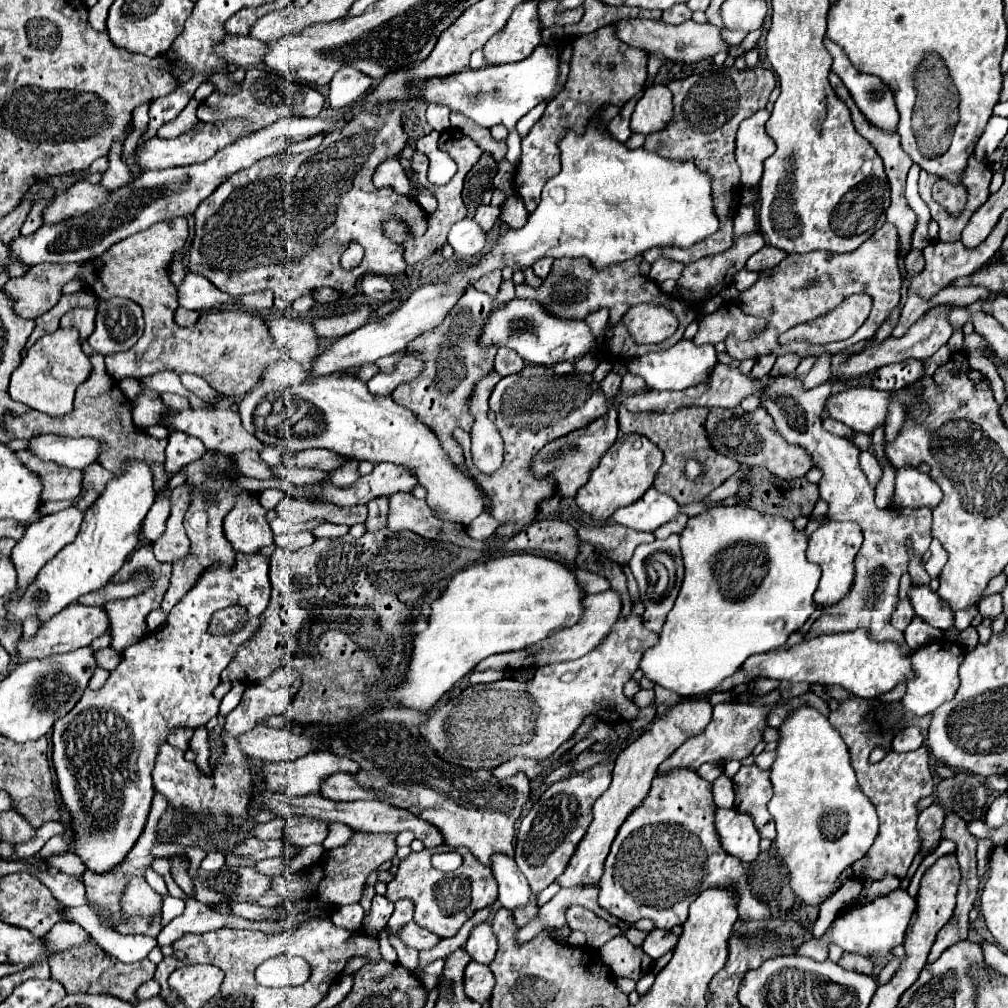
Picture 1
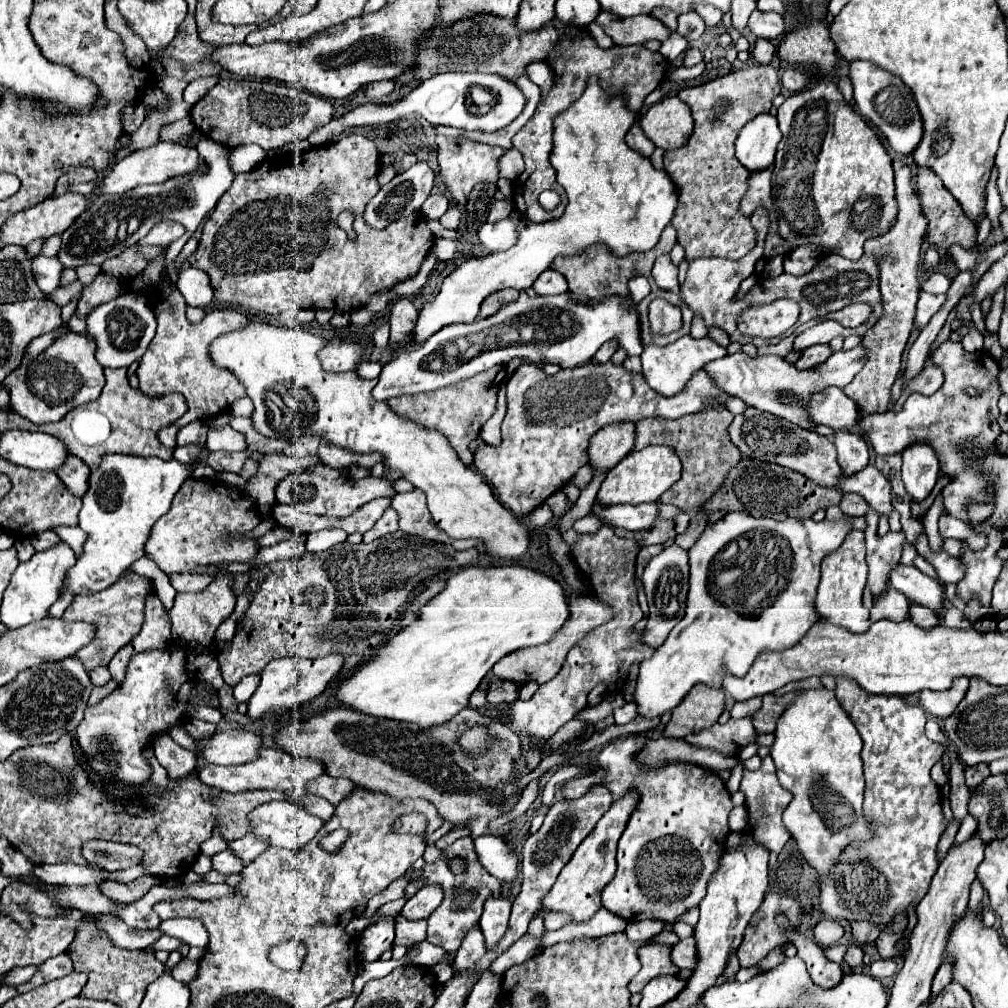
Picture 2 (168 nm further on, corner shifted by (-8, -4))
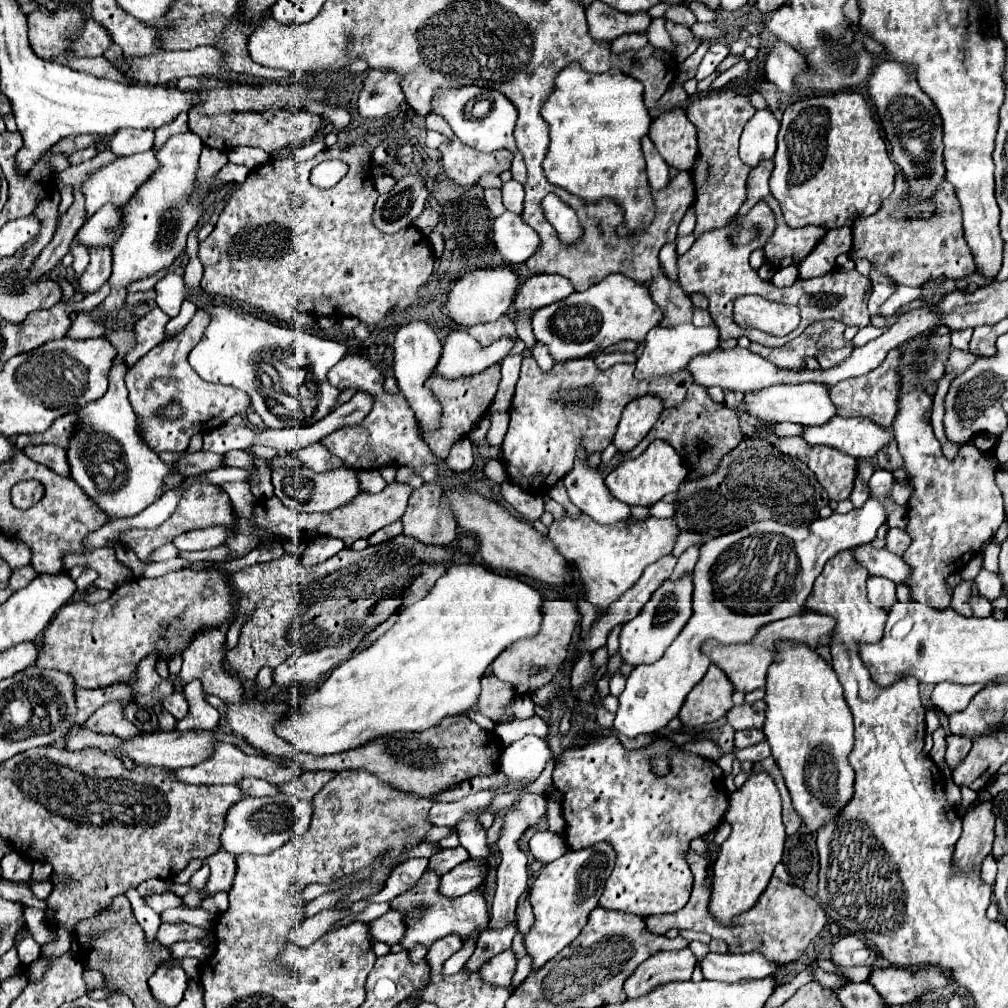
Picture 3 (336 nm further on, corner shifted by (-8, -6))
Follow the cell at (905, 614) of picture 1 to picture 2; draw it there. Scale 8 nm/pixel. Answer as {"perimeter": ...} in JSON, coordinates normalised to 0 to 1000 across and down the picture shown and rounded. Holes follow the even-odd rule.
{"perimeter":[[[885,581],[879,583],[879,589],[871,589],[871,593],[867,593],[867,601],[863,605],[863,616],[865,618],[873,613],[881,613],[887,617],[893,617],[901,611],[901,593],[887,585]]]}

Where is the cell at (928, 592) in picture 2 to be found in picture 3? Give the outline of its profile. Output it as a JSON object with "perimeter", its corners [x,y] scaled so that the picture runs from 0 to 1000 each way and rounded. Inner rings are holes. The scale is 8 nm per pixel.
{"perimeter":[[[857,540],[849,544],[849,552],[851,558],[857,560],[865,571],[881,573],[887,579],[899,579],[899,575],[903,573],[903,562],[893,552],[881,548],[879,544],[869,546]]]}

